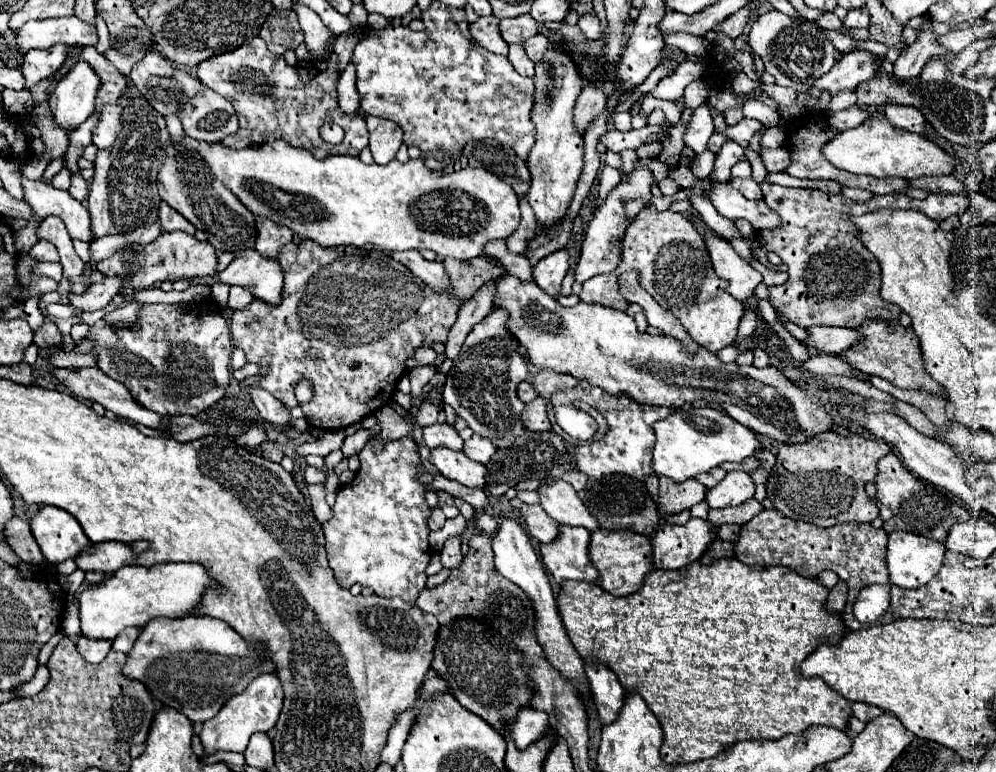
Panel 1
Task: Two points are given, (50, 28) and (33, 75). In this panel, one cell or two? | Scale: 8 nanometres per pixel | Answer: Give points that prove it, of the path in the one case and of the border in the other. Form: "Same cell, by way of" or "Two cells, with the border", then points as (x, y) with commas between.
Two cells, with the border (20, 58), (22, 56), (25, 56), (29, 51), (32, 51), (33, 49), (45, 50), (53, 48), (55, 45), (58, 44), (63, 44), (67, 46)

